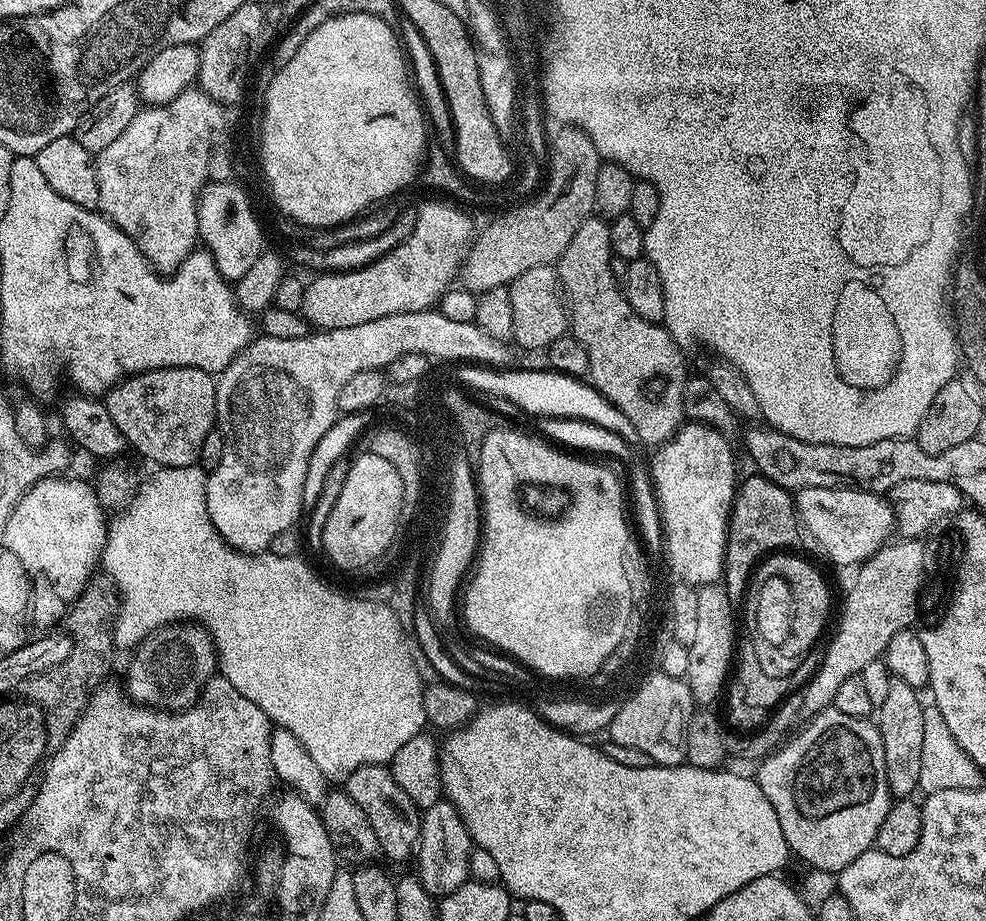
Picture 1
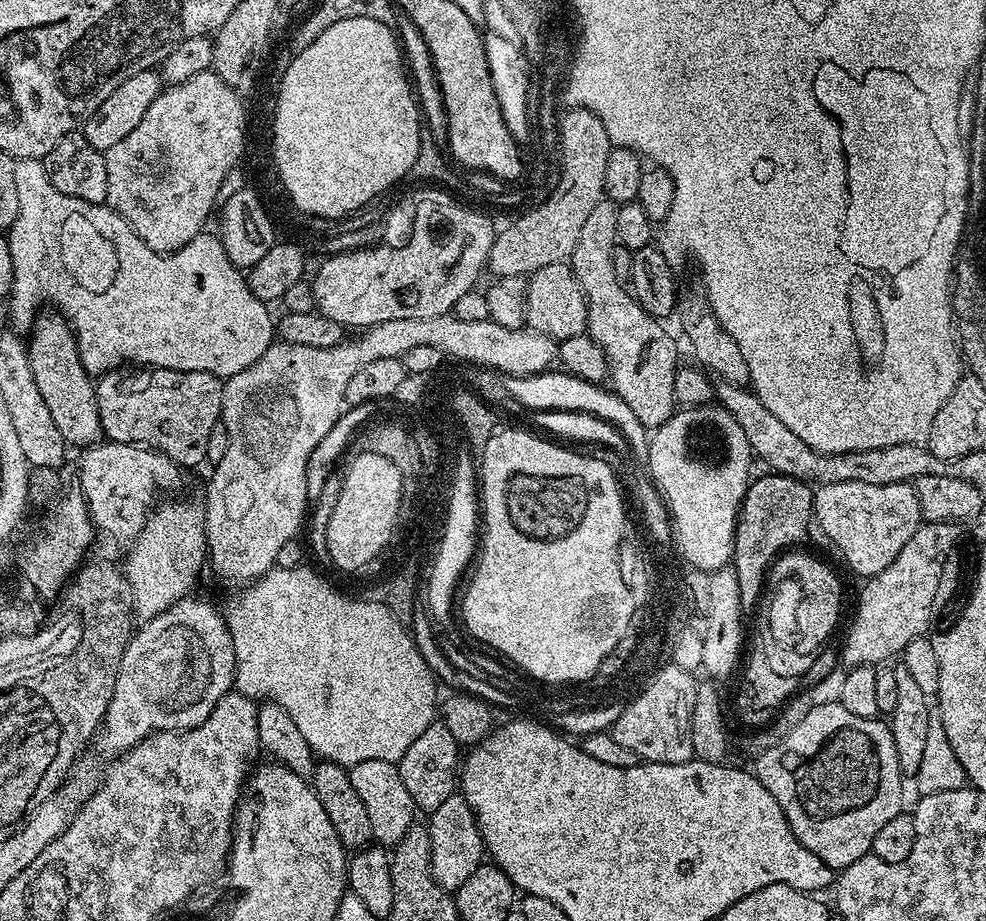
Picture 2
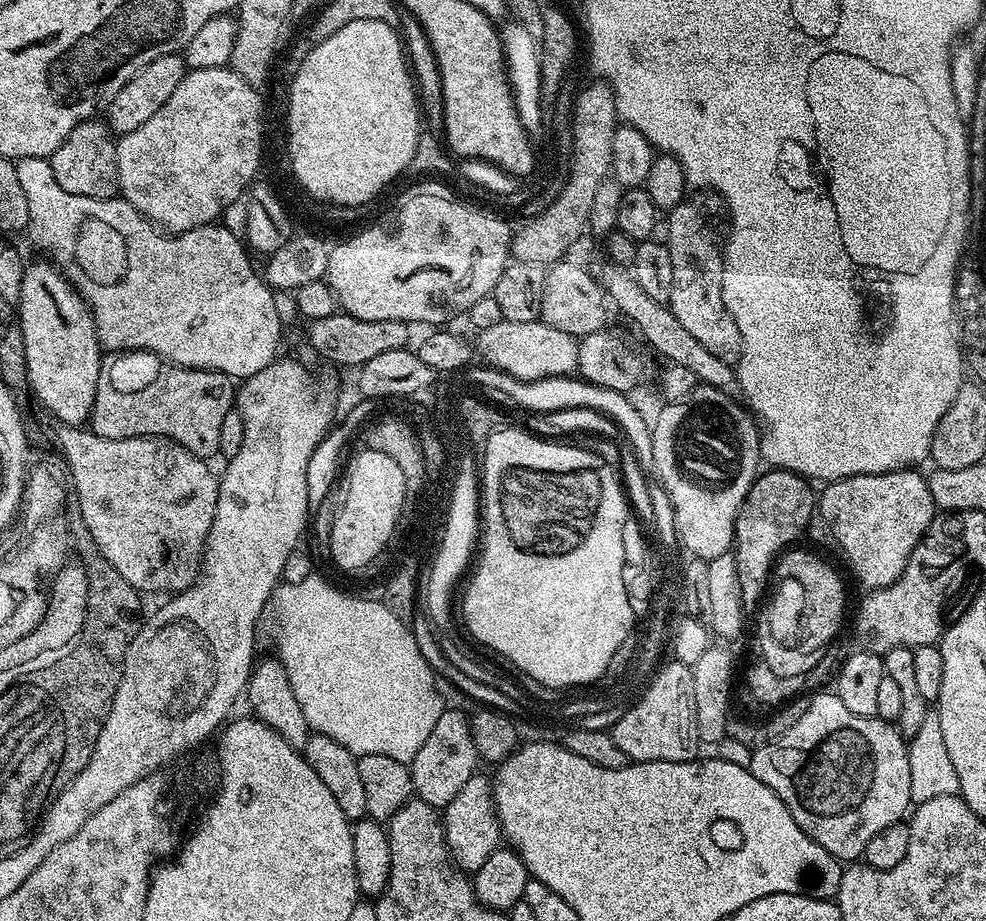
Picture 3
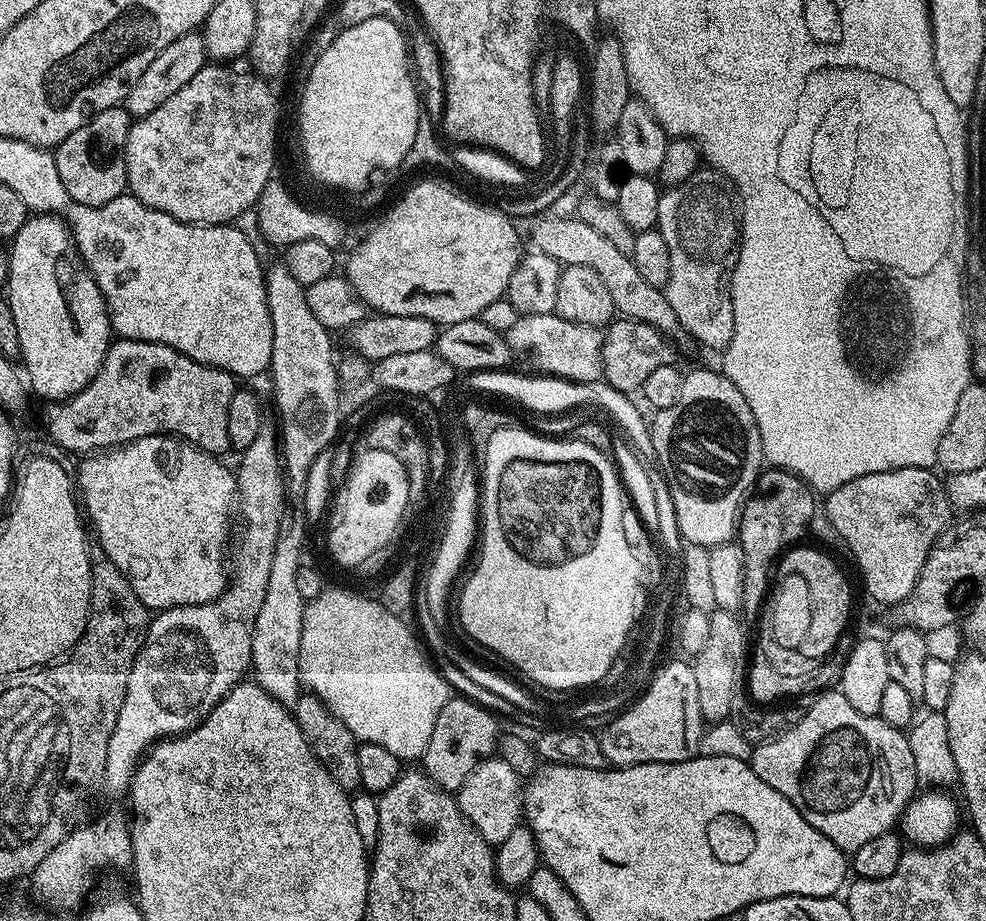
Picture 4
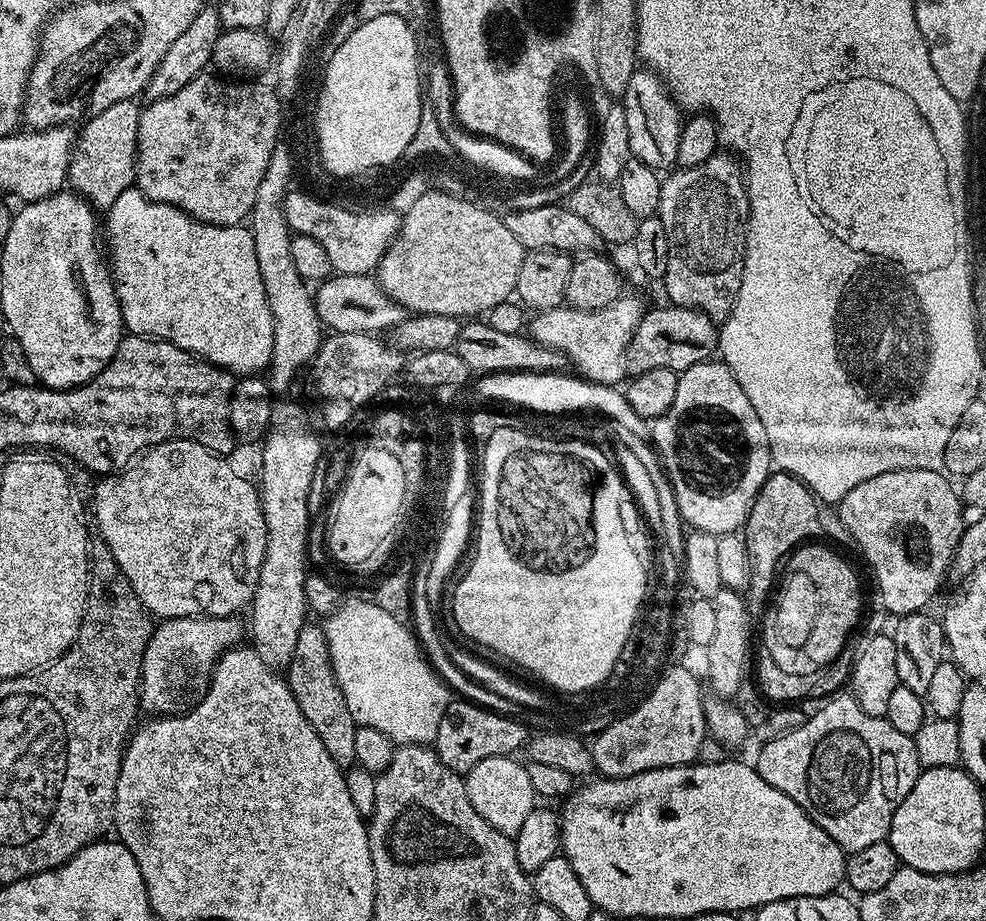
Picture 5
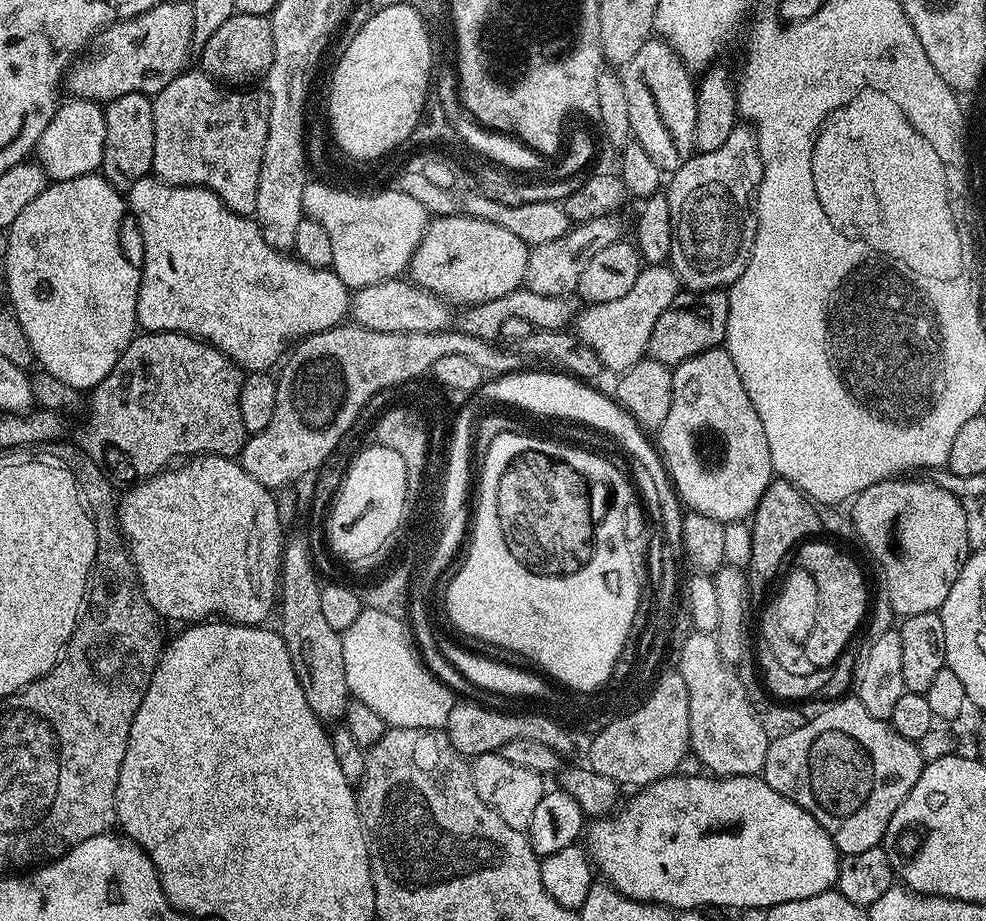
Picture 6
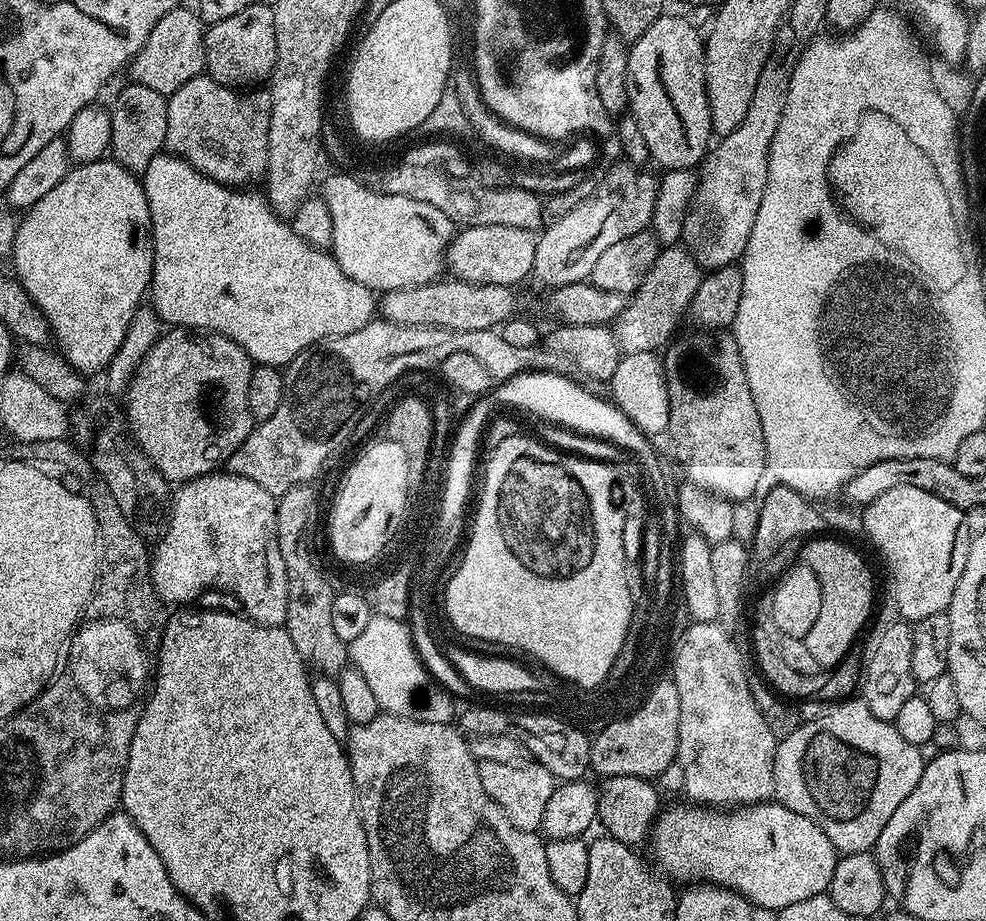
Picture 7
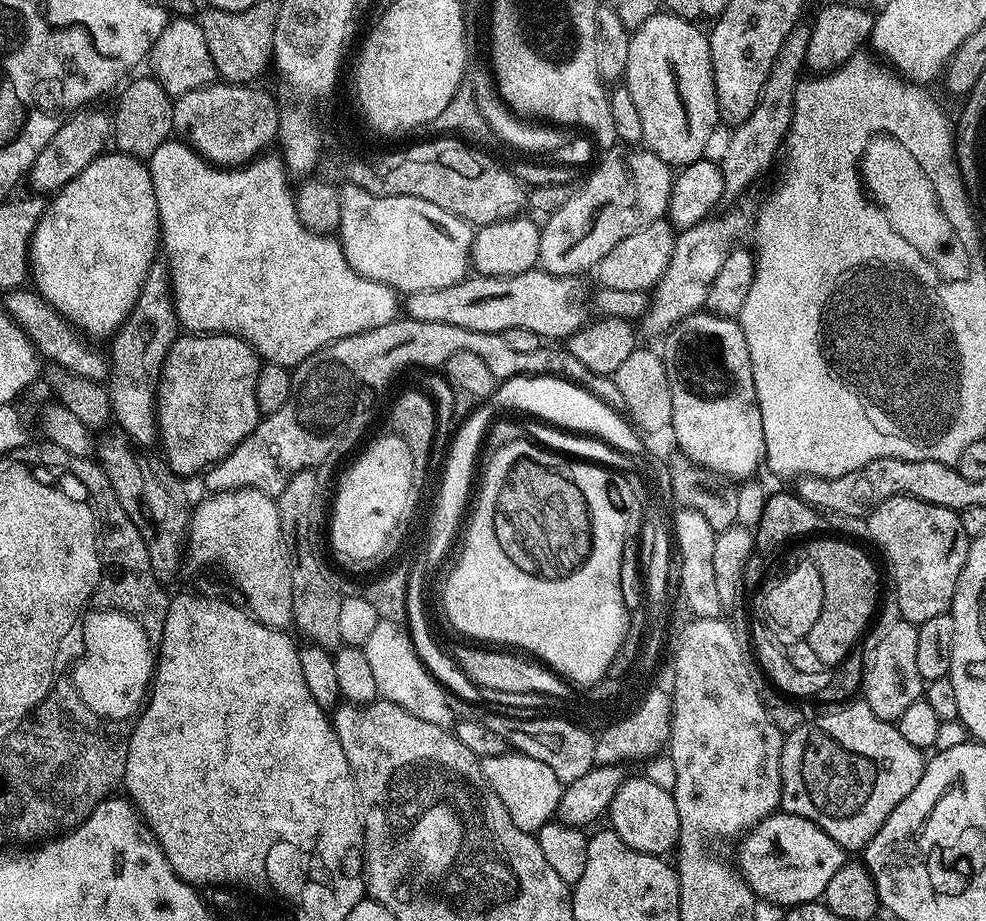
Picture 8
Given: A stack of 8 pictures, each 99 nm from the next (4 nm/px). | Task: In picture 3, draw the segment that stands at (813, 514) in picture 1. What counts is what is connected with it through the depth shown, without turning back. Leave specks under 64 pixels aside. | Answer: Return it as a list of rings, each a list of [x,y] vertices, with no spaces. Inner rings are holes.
[[[904,471],[834,480],[818,496],[819,519],[821,516],[828,523],[833,538],[852,563],[853,574],[868,590],[890,586],[901,576],[914,546],[918,546],[938,515],[927,479]]]

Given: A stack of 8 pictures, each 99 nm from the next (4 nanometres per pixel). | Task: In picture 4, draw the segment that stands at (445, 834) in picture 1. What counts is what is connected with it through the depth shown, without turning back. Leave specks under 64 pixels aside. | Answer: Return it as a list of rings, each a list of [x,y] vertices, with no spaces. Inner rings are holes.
[[[499,758],[484,760],[466,782],[462,782],[459,792],[455,793],[458,806],[462,814],[482,834],[486,843],[499,846],[510,838],[510,833],[522,824],[524,811],[524,793],[522,791],[522,777],[510,766],[510,762]]]

